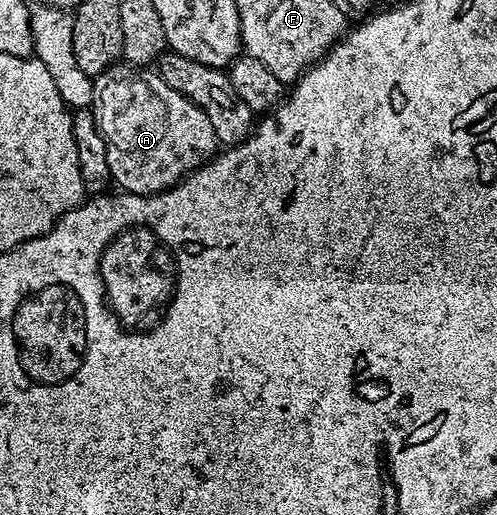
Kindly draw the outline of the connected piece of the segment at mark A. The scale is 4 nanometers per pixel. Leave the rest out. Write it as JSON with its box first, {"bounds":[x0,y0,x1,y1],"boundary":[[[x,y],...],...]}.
{"bounds":[93,73,217,195],"boundary":[[[135,73],[139,75],[115,75],[104,78],[97,87],[97,102],[94,104],[93,110],[95,118],[99,120],[99,128],[105,137],[105,149],[107,150],[107,164],[111,170],[112,180],[117,184],[120,183],[122,190],[129,195],[155,195],[158,191],[168,191],[175,186],[184,175],[195,170],[196,167],[203,166],[216,154],[217,140],[213,133],[213,125],[209,125],[209,117],[205,117],[205,113],[197,105],[193,105],[193,101],[189,101],[189,97],[185,97],[181,93],[177,93],[177,89],[173,89],[169,85],[165,85],[165,81],[158,77],[146,79],[143,73]]]}

